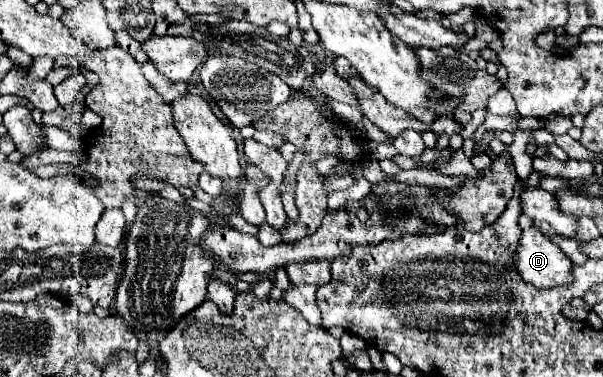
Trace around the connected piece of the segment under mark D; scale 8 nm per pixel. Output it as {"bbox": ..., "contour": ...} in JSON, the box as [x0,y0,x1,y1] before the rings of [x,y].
{"bbox":[514,227,572,289],"contour":[[[536,227],[522,231],[514,265],[524,283],[538,289],[568,285],[572,281],[572,261]]]}

